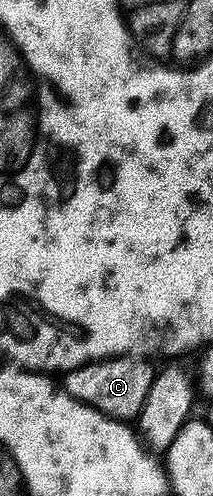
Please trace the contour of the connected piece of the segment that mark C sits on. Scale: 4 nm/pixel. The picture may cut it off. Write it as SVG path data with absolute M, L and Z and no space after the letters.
M126 356L123 358L106 358L103 362L89 362L78 370L70 370L64 375L63 388L72 398L80 400L84 406L116 419L121 423L128 423L128 418L140 419L141 409L147 400L147 392L151 388L155 377L150 363L140 356Z

